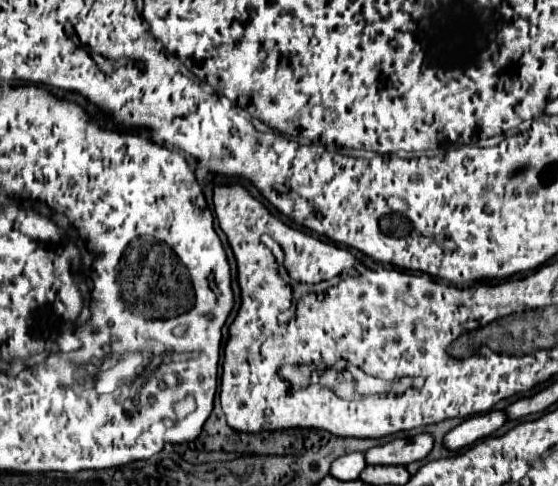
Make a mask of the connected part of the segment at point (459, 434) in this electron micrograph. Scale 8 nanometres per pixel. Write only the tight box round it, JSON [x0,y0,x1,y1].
[444,411,506,451]

